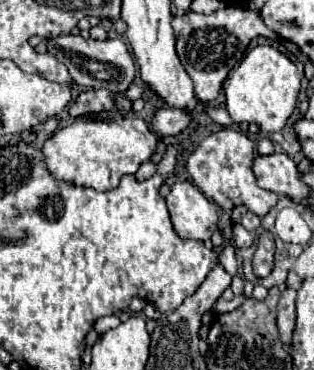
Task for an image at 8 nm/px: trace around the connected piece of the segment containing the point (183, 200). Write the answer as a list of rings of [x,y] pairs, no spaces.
[[[177,181],[165,197],[175,231],[185,239],[207,241],[217,231],[217,205],[211,203],[191,181]]]

